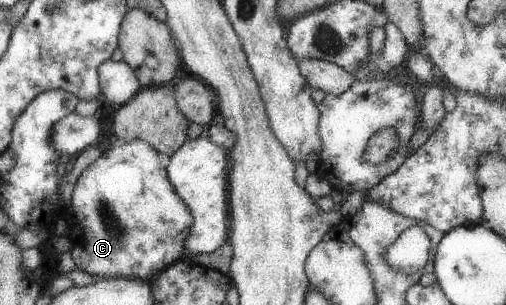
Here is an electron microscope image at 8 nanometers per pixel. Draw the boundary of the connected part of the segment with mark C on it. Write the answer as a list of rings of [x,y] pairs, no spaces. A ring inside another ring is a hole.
[[[143,140],[116,142],[109,150],[101,154],[91,166],[83,170],[83,173],[77,178],[73,186],[66,218],[70,229],[68,239],[71,242],[71,251],[69,250],[68,252],[73,258],[74,267],[103,278],[133,277],[135,279],[151,281],[159,272],[167,268],[169,264],[177,261],[177,257],[181,255],[181,251],[185,248],[184,241],[187,240],[189,228],[192,228],[192,214],[188,206],[185,205],[185,202],[176,194],[176,190],[173,189],[171,182],[168,180],[168,175],[165,175],[165,165],[163,165],[163,161],[159,157],[159,152]]]

